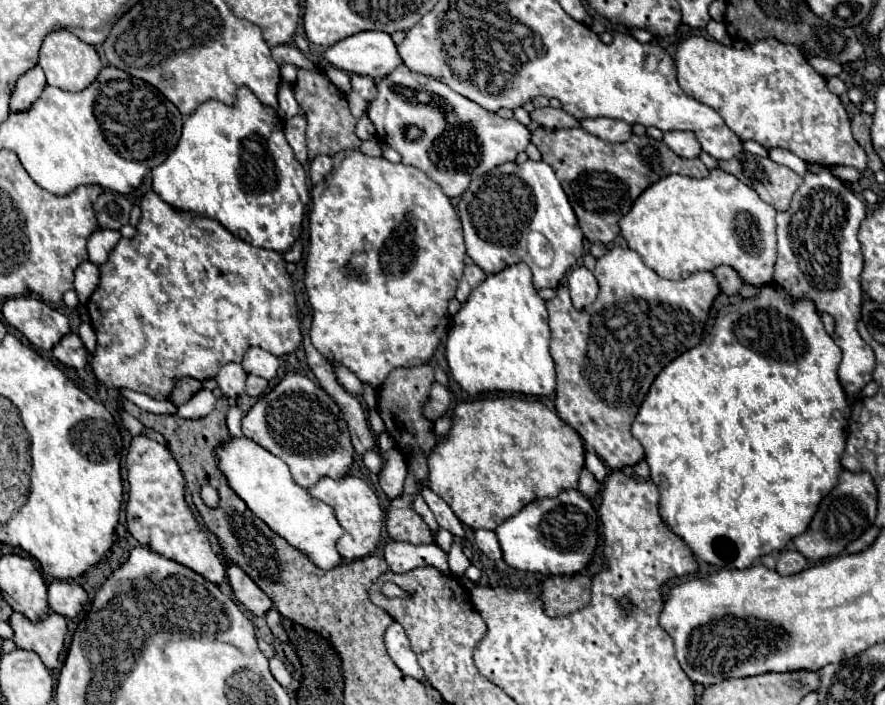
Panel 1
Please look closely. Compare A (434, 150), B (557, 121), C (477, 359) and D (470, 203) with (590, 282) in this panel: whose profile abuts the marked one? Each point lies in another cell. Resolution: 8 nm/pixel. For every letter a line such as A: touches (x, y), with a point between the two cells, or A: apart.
A: apart
B: apart
C: apart
D: touches (569, 271)

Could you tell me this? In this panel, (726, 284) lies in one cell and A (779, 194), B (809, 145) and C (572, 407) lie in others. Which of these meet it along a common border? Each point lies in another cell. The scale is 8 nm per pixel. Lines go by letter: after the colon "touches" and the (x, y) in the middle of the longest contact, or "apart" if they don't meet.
A: apart
B: apart
C: touches (716, 282)

